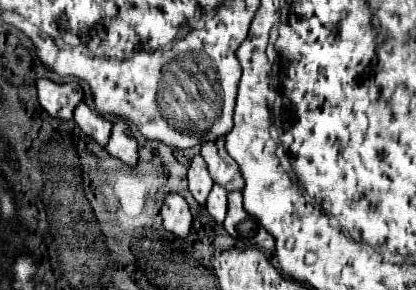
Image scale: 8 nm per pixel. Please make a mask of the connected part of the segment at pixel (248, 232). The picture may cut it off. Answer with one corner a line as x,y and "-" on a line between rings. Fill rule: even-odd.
239,191
229,193
229,211
223,227
243,247
257,247
265,251
275,249
275,239
271,239
271,233
267,233
259,221
245,213

